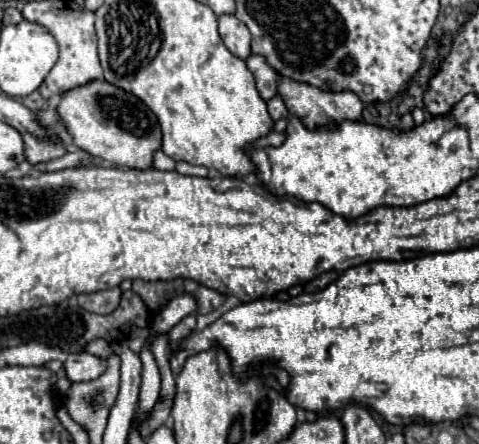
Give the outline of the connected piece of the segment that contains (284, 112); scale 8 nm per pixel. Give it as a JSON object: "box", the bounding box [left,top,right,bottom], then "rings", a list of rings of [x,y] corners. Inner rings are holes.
{"box":[268,95,288,121],"rings":[[[276,95],[276,97],[272,97],[268,103],[268,113],[270,113],[270,117],[274,119],[274,121],[278,121],[280,117],[288,117],[288,109],[286,109],[286,105],[282,103],[282,99]]]}

